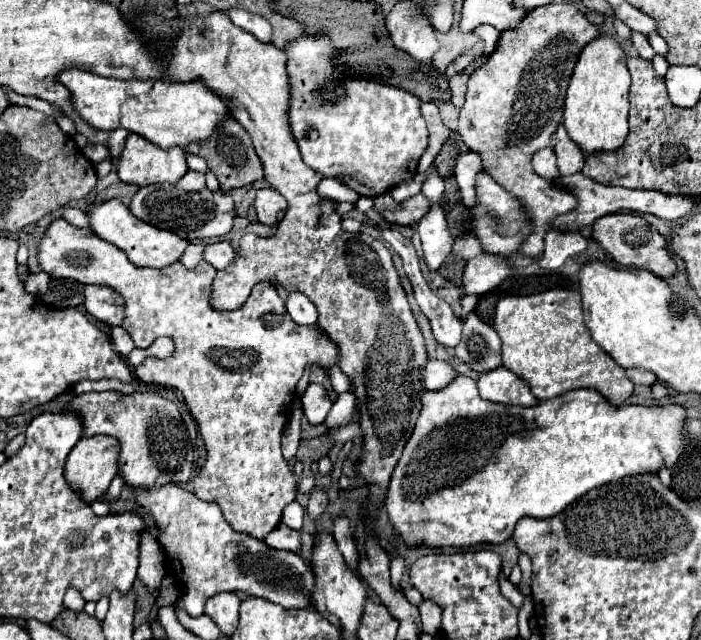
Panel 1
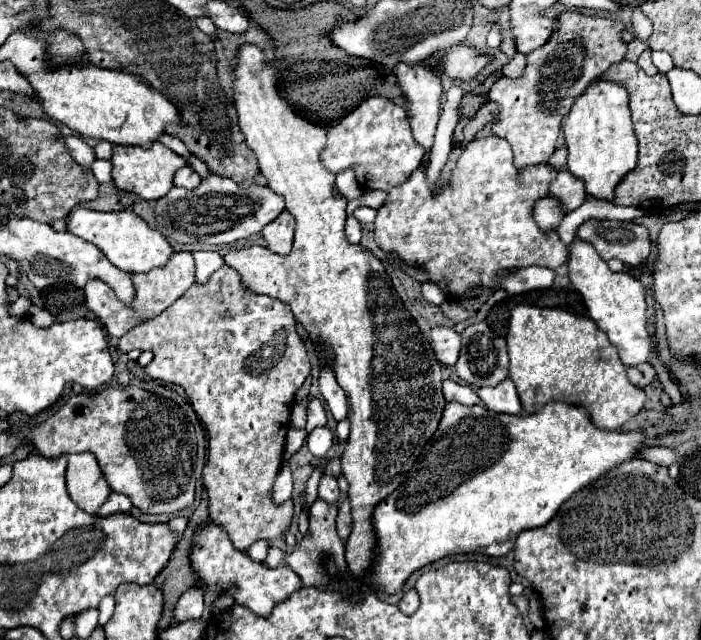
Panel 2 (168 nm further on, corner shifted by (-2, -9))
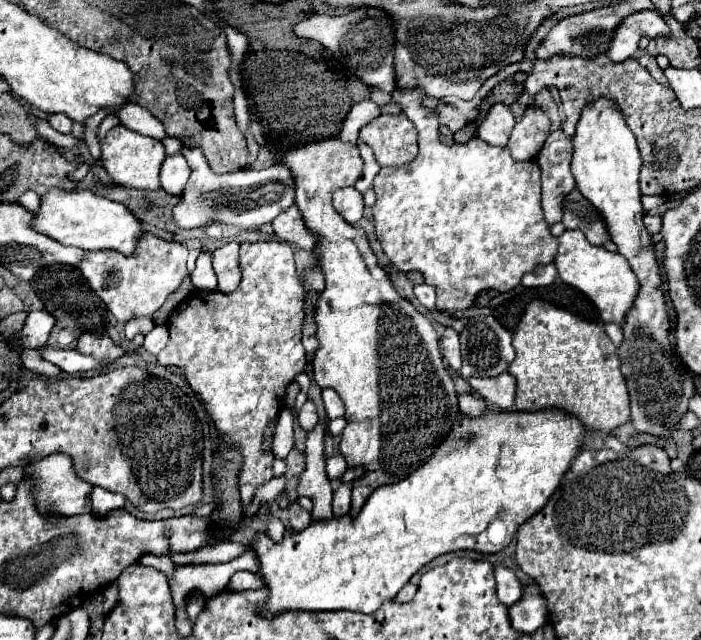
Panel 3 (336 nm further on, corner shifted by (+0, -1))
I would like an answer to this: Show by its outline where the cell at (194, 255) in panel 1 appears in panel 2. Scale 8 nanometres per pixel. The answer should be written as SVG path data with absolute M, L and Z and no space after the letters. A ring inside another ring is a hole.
M173 252L173 256L167 260L167 266L149 270L147 274L133 274L133 286L135 286L135 300L133 302L129 302L129 304L121 302L115 296L115 292L111 290L111 286L107 286L107 282L95 280L95 278L91 282L87 282L85 296L87 296L89 310L99 316L101 324L107 328L107 334L121 338L137 324L157 318L165 308L169 308L177 298L181 298L191 288L193 282L195 282L193 254L191 252Z

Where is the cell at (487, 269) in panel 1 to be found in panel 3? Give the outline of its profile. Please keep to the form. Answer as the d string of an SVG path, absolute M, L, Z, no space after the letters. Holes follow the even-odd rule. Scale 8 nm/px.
M539 264L535 266L533 272L527 272L525 278L521 278L521 284L527 288L537 288L537 286L549 286L557 276L555 264Z

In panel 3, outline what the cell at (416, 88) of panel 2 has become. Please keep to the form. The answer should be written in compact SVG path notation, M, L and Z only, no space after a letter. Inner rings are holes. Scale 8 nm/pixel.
M415 86L413 90L405 90L405 88L397 88L391 94L391 102L395 102L397 106L401 106L401 110L405 112L405 116L415 124L417 132L419 132L419 154L417 158L409 164L409 166L401 166L401 170L381 170L374 180L373 189L377 194L377 202L373 206L373 218L375 218L375 234L377 240L381 242L385 254L389 256L389 260L401 270L401 272L409 272L409 270L417 270L425 276L425 282L437 288L437 310L441 312L453 312L453 310L465 310L471 308L475 302L475 296L481 290L511 290L519 284L521 276L529 270L533 270L533 266L537 264L549 264L555 260L557 256L557 238L551 234L551 226L545 222L543 218L543 210L541 210L541 182L539 182L539 166L533 160L527 162L517 162L511 158L507 146L489 146L487 142L483 142L481 138L471 138L469 142L464 144L456 143L455 146L445 146L439 140L439 114L437 110L431 110L423 104L423 100L427 98L425 90L421 90L421 86Z

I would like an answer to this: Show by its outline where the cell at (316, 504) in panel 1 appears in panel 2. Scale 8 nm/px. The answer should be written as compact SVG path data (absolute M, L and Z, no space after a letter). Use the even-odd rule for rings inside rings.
M323 474L321 482L319 482L319 498L329 502L329 504L337 504L339 498L339 486L337 486L337 478L331 474Z

